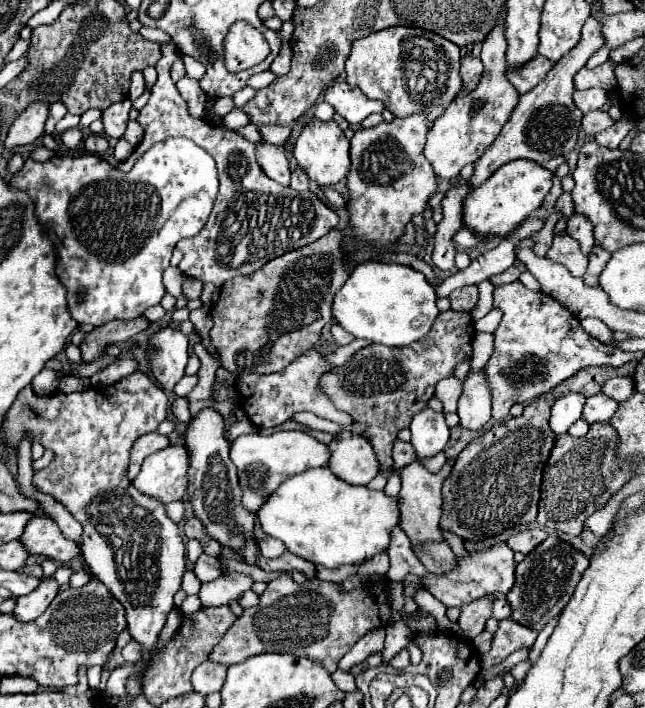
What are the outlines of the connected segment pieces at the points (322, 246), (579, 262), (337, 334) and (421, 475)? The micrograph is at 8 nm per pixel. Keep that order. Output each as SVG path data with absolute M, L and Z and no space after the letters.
M329 231L323 239L317 239L315 243L291 251L283 257L277 257L269 261L263 269L245 277L235 277L221 287L221 297L211 309L211 317L215 325L209 337L215 349L221 349L223 367L229 373L239 377L243 373L263 375L263 373L281 371L295 357L303 355L307 349L311 349L317 343L323 325L331 319L333 297L343 287L349 275L347 265L341 261L341 249L339 249L341 241L345 241L345 235L341 231Z
M565 233L553 239L553 245L545 257L567 267L575 277L583 277L583 273L587 271L587 257L579 251L579 243Z
M333 323L333 327L331 327L331 335L333 335L333 341L335 341L337 347L345 347L345 345L349 345L355 339L351 333L343 331L337 323Z
M413 461L411 465L407 465L407 467L401 469L401 483L403 483L401 493L399 493L401 511L403 511L401 529L411 539L411 547L419 547L423 543L439 543L439 541L445 541L443 531L439 527L441 515L443 515L443 511L441 511L441 503L443 503L441 483L443 483L445 477L447 477L445 471L431 473L419 461Z

